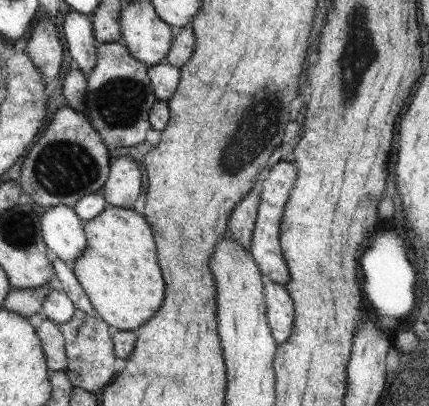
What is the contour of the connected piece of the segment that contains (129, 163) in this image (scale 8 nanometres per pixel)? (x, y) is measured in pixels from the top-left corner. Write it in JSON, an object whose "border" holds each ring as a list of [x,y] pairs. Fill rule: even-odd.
{"border":[[[129,156],[111,160],[107,180],[101,188],[108,205],[133,209],[133,204],[143,190],[141,165]]]}

